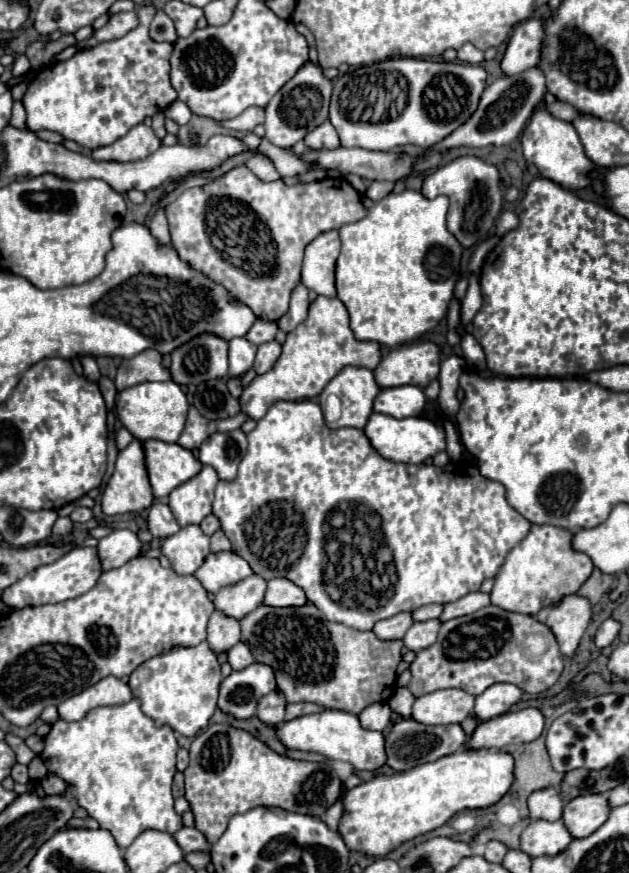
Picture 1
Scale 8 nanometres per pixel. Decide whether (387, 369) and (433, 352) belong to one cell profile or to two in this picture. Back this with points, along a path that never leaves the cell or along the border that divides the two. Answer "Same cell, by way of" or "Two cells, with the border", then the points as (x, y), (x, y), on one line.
Same cell, by way of (400, 356), (419, 358)

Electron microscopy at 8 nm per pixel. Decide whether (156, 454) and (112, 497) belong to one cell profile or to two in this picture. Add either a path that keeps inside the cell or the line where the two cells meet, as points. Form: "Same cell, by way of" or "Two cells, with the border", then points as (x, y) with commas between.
Two cells, with the border (143, 442), (149, 481), (153, 490), (153, 495), (156, 497), (157, 501)

